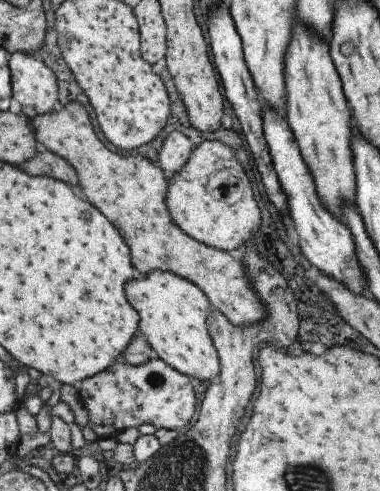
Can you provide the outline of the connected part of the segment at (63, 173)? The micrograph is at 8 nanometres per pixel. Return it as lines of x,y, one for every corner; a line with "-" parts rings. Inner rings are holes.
39,147
29,159
21,162
18,167
29,175
48,175
63,183
69,183
71,187
75,185
73,189
78,191
78,179
74,169
62,157
48,149

